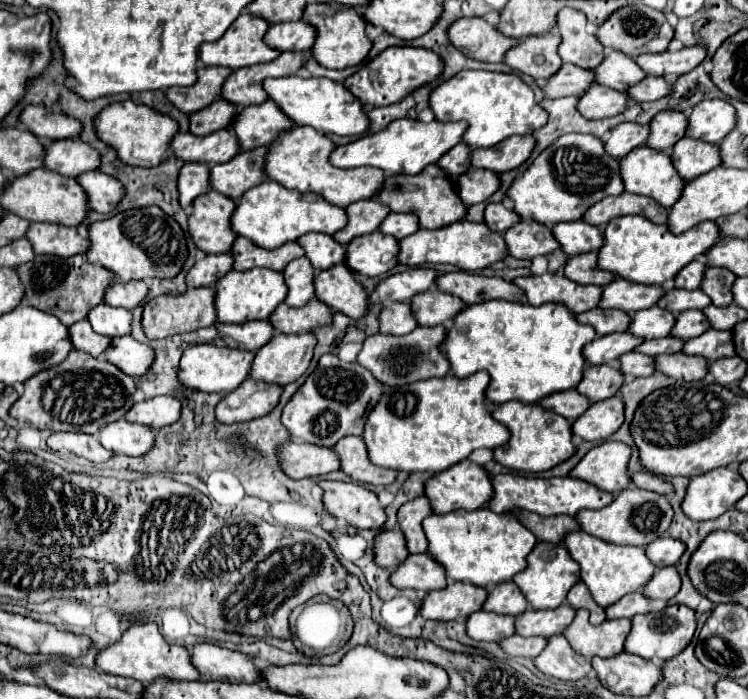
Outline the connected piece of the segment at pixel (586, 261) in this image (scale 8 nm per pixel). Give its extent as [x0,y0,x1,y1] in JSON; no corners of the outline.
[562,252,614,286]

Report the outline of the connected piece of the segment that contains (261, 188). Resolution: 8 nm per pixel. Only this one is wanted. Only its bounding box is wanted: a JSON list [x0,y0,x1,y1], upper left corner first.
[230,180,348,250]

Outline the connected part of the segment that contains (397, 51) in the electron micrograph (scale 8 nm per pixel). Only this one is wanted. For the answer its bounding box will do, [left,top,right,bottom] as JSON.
[344,46,444,108]

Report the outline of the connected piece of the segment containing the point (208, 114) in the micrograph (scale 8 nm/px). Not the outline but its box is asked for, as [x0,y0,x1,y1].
[188,100,236,136]

